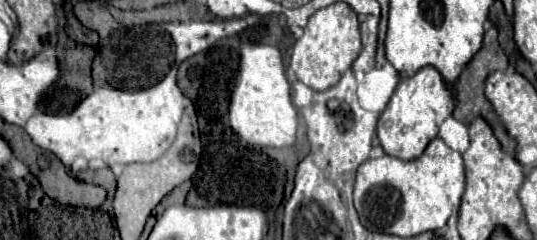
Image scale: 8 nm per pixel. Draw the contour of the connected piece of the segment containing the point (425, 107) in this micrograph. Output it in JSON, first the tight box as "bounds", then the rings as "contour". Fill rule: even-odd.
{"bounds":[377,67,455,159],"contour":[[[423,67],[415,75],[405,77],[399,81],[391,101],[387,103],[385,111],[379,117],[377,125],[377,137],[381,141],[381,147],[387,155],[399,157],[399,159],[417,159],[431,139],[437,137],[439,125],[453,113],[455,97],[451,89],[447,87],[441,73],[433,67]]]}

